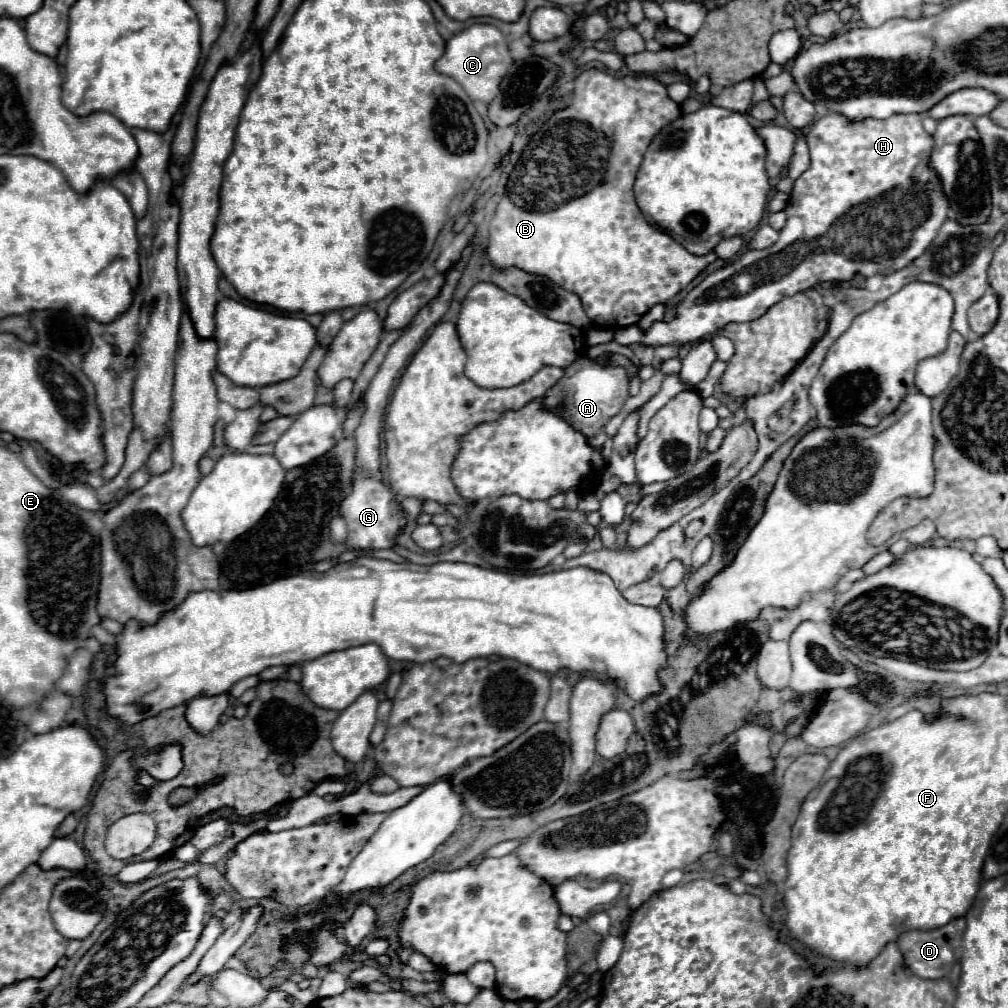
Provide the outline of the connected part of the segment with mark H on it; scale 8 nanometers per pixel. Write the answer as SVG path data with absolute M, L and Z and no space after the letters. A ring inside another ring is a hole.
M828 113L812 125L810 137L806 135L806 139L812 165L794 183L790 193L790 207L784 209L788 219L780 231L778 241L762 251L746 251L736 261L706 275L678 303L670 321L654 321L650 329L644 331L640 341L642 345L656 347L694 343L706 335L716 335L730 321L742 323L758 319L782 297L806 291L822 281L850 281L854 275L890 275L910 265L928 249L938 229L946 221L948 199L942 193L938 175L928 165L934 139L924 131L920 115L892 115L888 119L858 121L840 113ZM744 277L748 279L748 287L740 285Z

